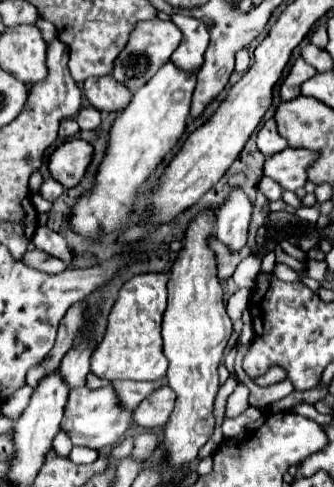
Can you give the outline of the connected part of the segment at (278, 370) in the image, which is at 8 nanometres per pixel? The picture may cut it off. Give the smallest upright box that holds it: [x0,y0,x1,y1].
[256,365,286,387]

